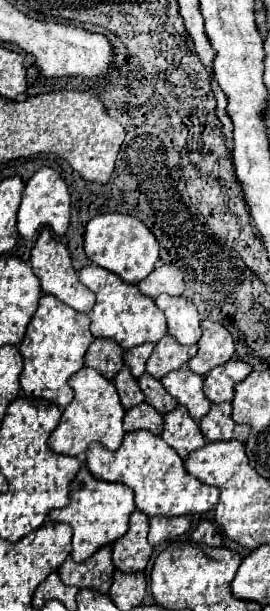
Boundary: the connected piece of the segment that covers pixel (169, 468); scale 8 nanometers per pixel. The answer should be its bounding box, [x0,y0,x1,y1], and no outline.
[86,430,218,516]

